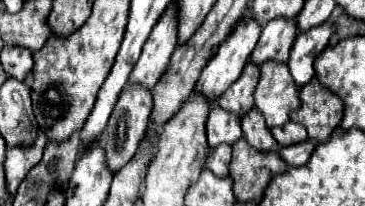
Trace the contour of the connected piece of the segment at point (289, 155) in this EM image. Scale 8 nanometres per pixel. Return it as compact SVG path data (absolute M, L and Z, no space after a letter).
M308 139L308 141L302 141L302 143L290 145L290 147L282 147L282 149L280 149L280 155L284 157L284 161L286 161L290 167L300 167L300 165L308 163L314 147L316 147L316 145Z

